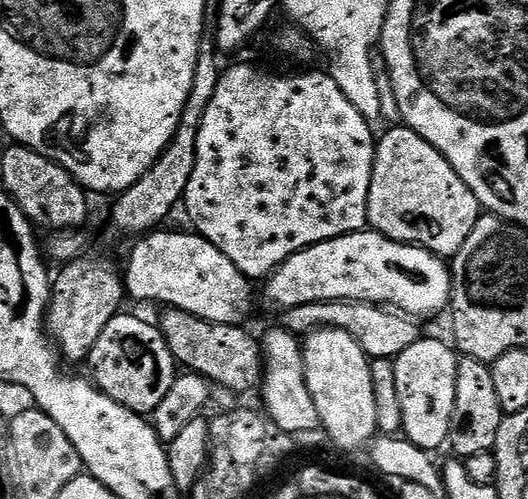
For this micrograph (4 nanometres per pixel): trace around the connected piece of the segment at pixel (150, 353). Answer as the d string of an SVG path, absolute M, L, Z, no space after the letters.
M126 314L114 316L109 326L101 330L101 338L97 338L97 346L93 346L85 364L86 367L91 367L89 376L96 388L100 388L109 398L121 402L121 406L140 414L154 413L155 408L161 406L161 398L169 394L169 386L173 386L177 375L175 359L158 327L152 321L150 324L139 316L126 316Z

